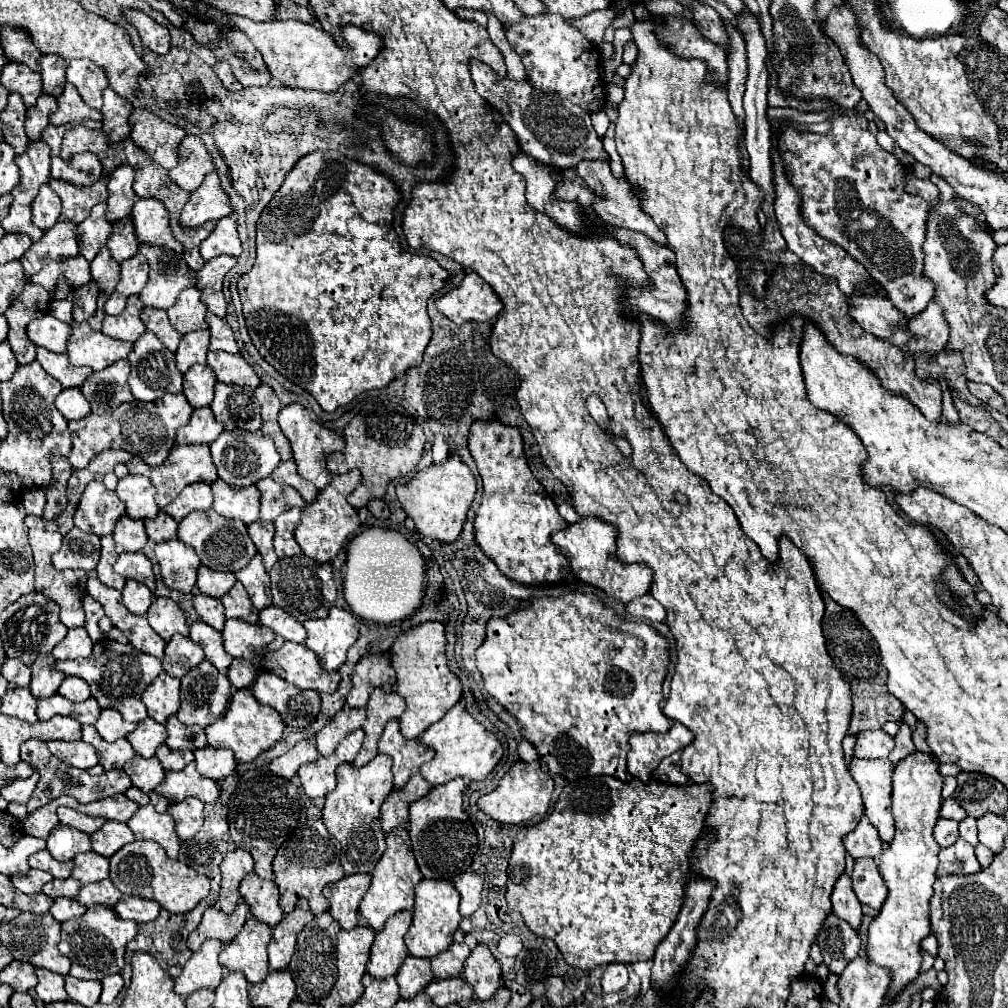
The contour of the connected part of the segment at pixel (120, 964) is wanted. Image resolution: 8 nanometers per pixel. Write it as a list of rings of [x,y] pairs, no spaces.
[[[90,906],[84,916],[62,924],[60,952],[72,960],[70,976],[78,980],[102,980],[110,974],[120,974],[124,968],[126,944],[136,936],[138,924],[122,920],[112,908]]]

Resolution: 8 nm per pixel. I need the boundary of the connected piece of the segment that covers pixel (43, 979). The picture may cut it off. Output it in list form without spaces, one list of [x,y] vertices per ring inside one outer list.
[[[36,968],[36,976],[40,980],[36,986],[36,992],[42,1002],[48,1004],[48,1002],[56,1002],[56,1000],[68,1000],[62,974],[54,974],[44,968]]]

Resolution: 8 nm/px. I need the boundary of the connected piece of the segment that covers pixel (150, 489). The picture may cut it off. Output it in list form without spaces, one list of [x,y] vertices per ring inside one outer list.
[[[128,474],[126,478],[118,480],[116,494],[124,500],[126,514],[134,520],[154,518],[154,514],[158,514],[156,490],[146,476]]]

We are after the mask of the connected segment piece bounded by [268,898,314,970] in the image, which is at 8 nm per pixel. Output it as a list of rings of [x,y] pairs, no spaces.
[[[300,898],[296,902],[296,908],[282,918],[282,922],[276,924],[272,930],[272,940],[268,944],[268,956],[270,956],[270,968],[272,970],[284,970],[294,954],[296,936],[314,918],[314,914],[308,908],[308,900]]]

